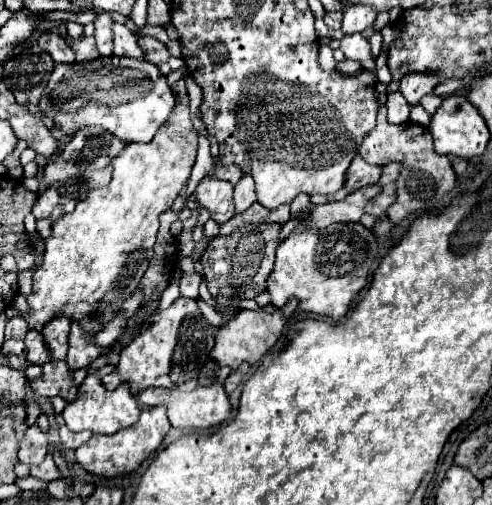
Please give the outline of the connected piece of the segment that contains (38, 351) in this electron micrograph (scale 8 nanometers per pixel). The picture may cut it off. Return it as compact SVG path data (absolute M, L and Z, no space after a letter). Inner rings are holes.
M29 329L27 337L25 337L25 345L27 345L27 359L35 365L43 365L51 359L51 351L47 351L47 345L43 341L41 331Z

